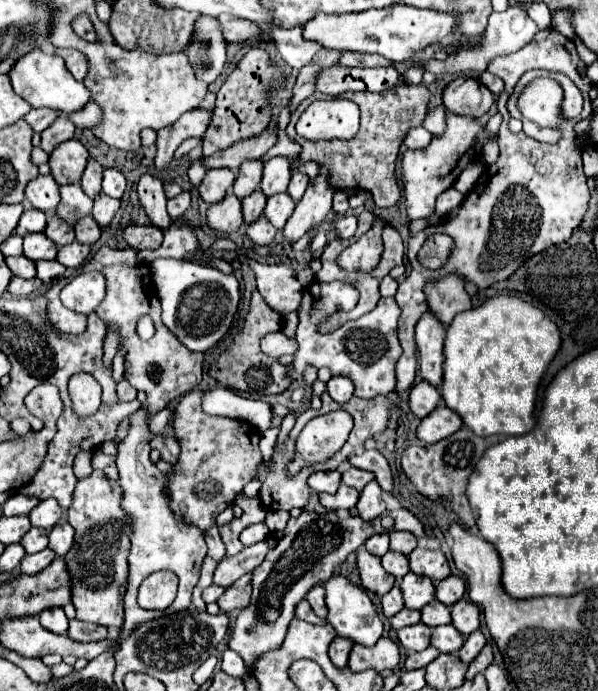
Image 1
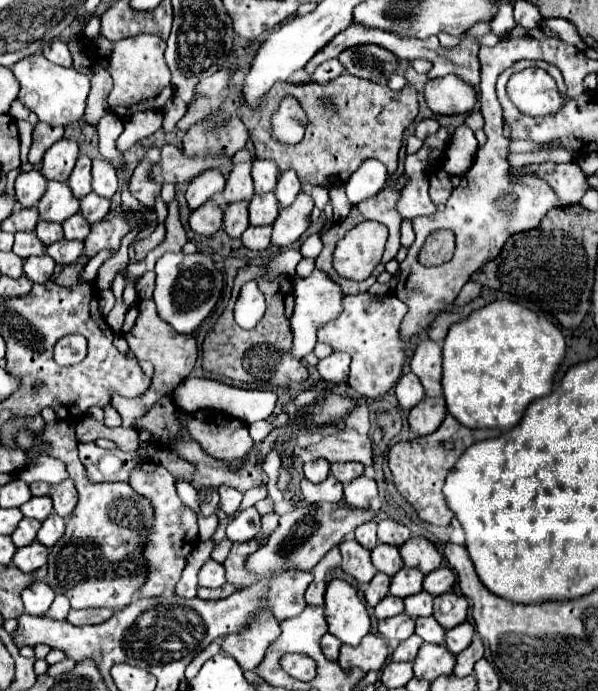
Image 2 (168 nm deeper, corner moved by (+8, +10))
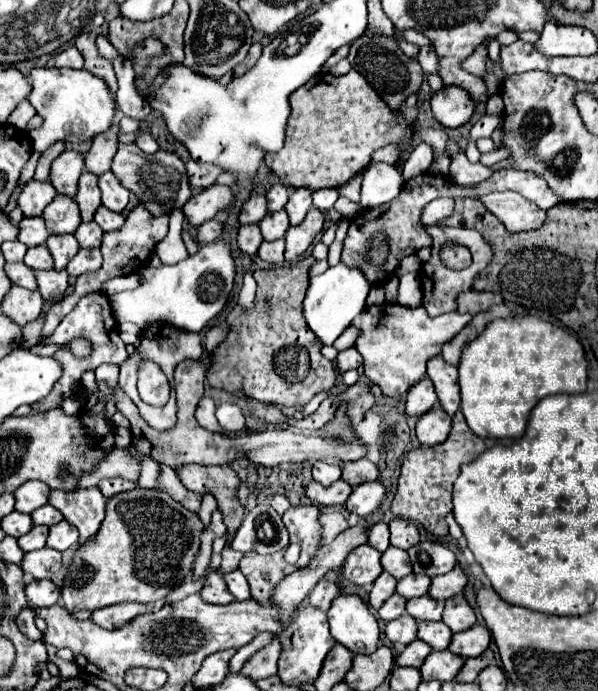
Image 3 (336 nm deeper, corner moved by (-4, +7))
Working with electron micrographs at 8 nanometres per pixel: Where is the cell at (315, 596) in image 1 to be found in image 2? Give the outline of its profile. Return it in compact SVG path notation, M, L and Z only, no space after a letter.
M310 582L306 590L306 602L312 606L324 606L324 590L326 590L324 582Z

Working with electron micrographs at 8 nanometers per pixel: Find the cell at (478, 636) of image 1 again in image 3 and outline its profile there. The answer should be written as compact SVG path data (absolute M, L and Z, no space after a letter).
M474 625L462 633L454 633L450 641L450 651L460 657L480 657L490 643L490 631L482 625Z

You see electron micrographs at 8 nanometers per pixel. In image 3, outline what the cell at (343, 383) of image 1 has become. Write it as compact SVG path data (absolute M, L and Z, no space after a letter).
M350 347L350 349L344 349L338 353L336 357L336 365L340 371L348 371L348 369L358 369L362 365L362 359L360 359L360 353Z

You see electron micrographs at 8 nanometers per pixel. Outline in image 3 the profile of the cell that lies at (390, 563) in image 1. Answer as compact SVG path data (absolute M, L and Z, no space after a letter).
M388 547L388 551L382 553L382 559L380 559L384 571L388 571L390 575L394 575L396 579L402 579L406 577L408 573L412 573L412 563L408 559L408 553L398 549L398 547Z

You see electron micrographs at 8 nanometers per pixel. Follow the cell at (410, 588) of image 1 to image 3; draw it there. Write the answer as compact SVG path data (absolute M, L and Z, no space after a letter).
M410 573L406 575L404 579L398 581L398 587L396 591L406 597L406 599L414 599L414 597L422 597L422 595L428 595L428 589L430 589L430 577L428 575L416 575L416 573Z

